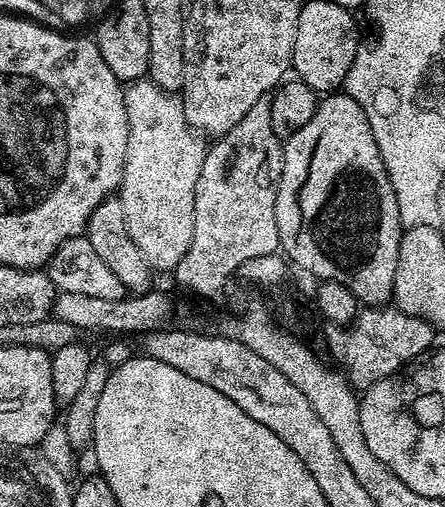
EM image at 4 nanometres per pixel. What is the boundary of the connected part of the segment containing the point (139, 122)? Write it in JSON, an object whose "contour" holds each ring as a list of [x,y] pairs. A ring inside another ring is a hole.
{"contour":[[[148,77],[137,79],[124,88],[124,93],[129,136],[119,197],[123,201],[127,233],[131,233],[131,241],[139,245],[139,253],[143,253],[143,257],[154,272],[173,273],[176,272],[179,261],[183,261],[193,240],[195,185],[203,169],[207,143],[187,121],[181,108],[180,98],[176,94],[164,91],[159,85],[155,85],[152,79]]]}

